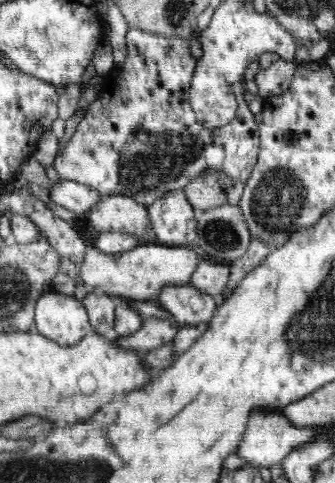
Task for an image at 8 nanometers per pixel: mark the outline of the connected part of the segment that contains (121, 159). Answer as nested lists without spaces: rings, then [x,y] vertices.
[[[129,27],[126,60],[121,67],[108,73],[100,96],[88,106],[84,119],[67,144],[58,148],[53,165],[60,179],[92,187],[101,196],[124,195],[145,207],[170,191],[183,189],[206,170],[216,169],[231,180],[242,181],[244,184],[249,180],[259,153],[259,127],[244,98],[245,85],[234,82],[232,86],[237,104],[232,124],[213,130],[202,127],[189,101],[194,74],[190,39],[166,37]]]

